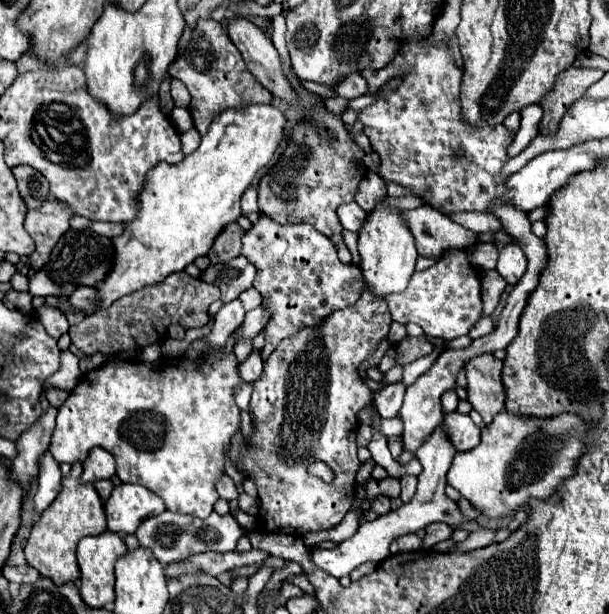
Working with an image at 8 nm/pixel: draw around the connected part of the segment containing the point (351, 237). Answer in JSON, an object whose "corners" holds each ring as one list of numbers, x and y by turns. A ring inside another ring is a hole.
{"corners":[[342,230,344,242,352,255,352,263,358,265,360,262,360,255,358,251,358,233,348,230]]}

